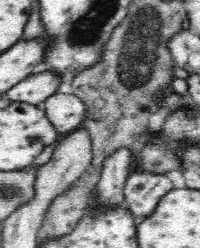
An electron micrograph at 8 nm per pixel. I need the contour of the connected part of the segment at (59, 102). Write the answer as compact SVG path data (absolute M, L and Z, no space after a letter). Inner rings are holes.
M59 91L44 101L46 116L62 138L81 129L86 116L85 104L71 92Z

